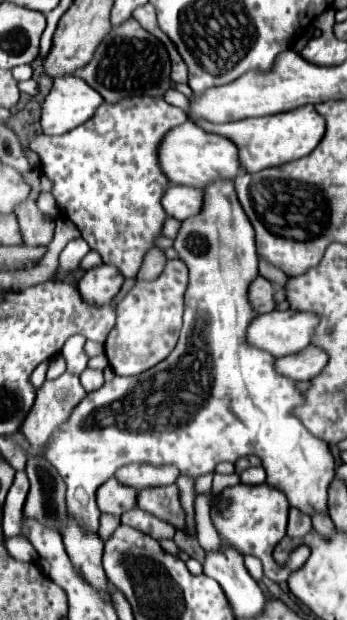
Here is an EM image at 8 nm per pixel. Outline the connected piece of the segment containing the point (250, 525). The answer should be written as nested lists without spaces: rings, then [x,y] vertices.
[[[238,483],[238,485],[222,491],[220,505],[210,515],[212,515],[212,523],[214,523],[220,537],[230,541],[240,553],[258,557],[264,565],[264,575],[268,579],[272,579],[276,583],[284,583],[290,577],[290,573],[299,569],[310,556],[309,547],[301,545],[290,553],[284,566],[278,565],[272,557],[276,543],[280,543],[280,539],[286,535],[288,509],[290,509],[290,503],[280,489],[268,487],[268,483],[262,483],[262,485]]]

